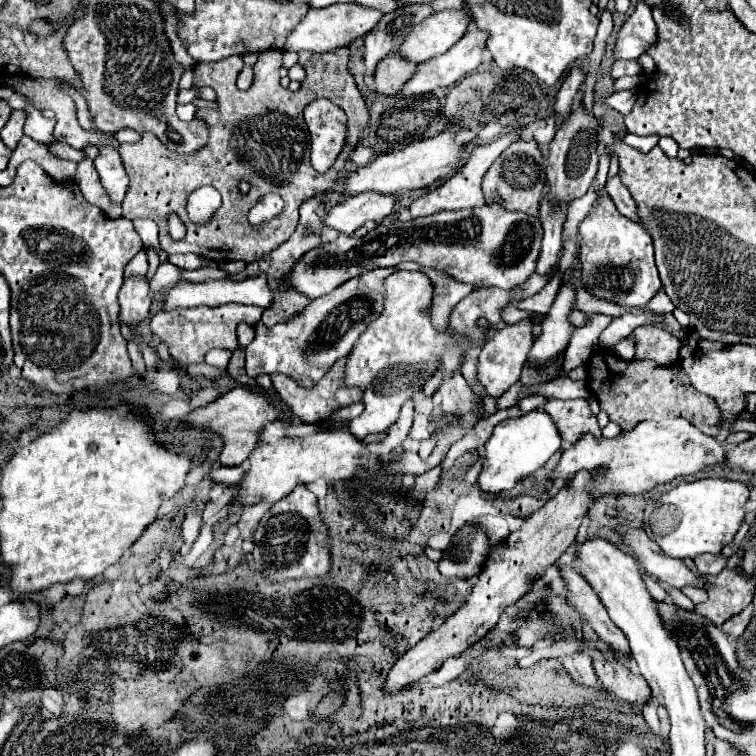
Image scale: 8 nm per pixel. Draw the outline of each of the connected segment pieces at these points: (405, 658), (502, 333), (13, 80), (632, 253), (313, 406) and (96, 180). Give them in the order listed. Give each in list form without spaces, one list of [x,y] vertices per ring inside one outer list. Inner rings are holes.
[[[577,472],[569,486],[561,488],[553,498],[549,498],[537,512],[521,522],[521,528],[511,532],[503,544],[493,546],[483,572],[477,576],[477,584],[471,596],[463,602],[463,606],[447,618],[437,630],[429,632],[419,644],[409,648],[407,654],[399,656],[399,660],[389,670],[389,676],[383,684],[383,692],[395,692],[419,682],[423,676],[439,670],[445,660],[463,654],[471,648],[479,638],[483,638],[489,628],[493,628],[505,610],[505,606],[519,600],[529,590],[529,580],[535,580],[545,574],[547,566],[555,564],[559,556],[575,542],[577,530],[583,518],[593,506],[593,472]]]
[[[525,318],[525,320],[517,322],[517,324],[505,326],[503,330],[493,332],[491,338],[485,342],[485,346],[481,348],[481,354],[479,354],[479,382],[487,388],[489,396],[499,398],[515,382],[519,382],[521,368],[525,364],[527,352],[533,346],[533,326],[535,326],[533,318]]]
[[[9,76],[4,83],[16,93],[25,96],[38,110],[53,110],[57,116],[57,128],[53,138],[65,142],[75,149],[82,150],[93,141],[93,134],[87,132],[78,123],[76,106],[73,100],[55,88],[53,80],[29,78],[28,76]]]
[[[599,194],[599,206],[591,216],[587,216],[581,226],[581,264],[583,264],[583,284],[589,292],[599,298],[625,304],[625,306],[645,306],[651,296],[661,288],[659,272],[655,266],[653,238],[645,228],[613,208],[609,196]]]
[[[341,358],[337,364],[331,366],[331,370],[311,388],[311,390],[305,390],[301,386],[297,386],[291,378],[287,376],[279,376],[279,374],[273,374],[271,380],[273,380],[273,386],[277,388],[277,394],[279,398],[283,400],[285,406],[291,408],[293,414],[297,414],[303,422],[307,424],[319,424],[327,418],[331,418],[331,414],[335,414],[337,410],[345,408],[345,406],[351,406],[355,402],[361,402],[361,390],[359,388],[347,388],[343,384],[343,366],[345,366],[345,358]]]
[[[83,158],[83,160],[77,164],[75,180],[77,180],[77,186],[81,188],[83,196],[85,196],[91,204],[97,204],[99,208],[103,208],[109,218],[121,218],[121,216],[123,216],[121,204],[113,202],[113,200],[109,198],[109,194],[105,192],[103,184],[101,184],[101,178],[99,178],[99,174],[97,174],[91,158]]]

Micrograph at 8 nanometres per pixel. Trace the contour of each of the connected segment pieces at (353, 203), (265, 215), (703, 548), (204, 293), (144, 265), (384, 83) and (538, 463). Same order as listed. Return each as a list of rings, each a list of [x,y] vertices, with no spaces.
[[[363,192],[361,196],[351,196],[343,204],[333,206],[325,216],[325,224],[343,234],[351,234],[367,220],[381,222],[393,212],[393,208],[395,194],[381,196],[379,192]]]
[[[265,194],[265,196],[255,204],[255,208],[249,212],[249,222],[251,222],[253,226],[261,226],[263,222],[269,222],[269,220],[277,218],[277,216],[283,212],[283,206],[285,206],[285,202],[281,200],[281,196]]]
[[[703,478],[675,486],[645,508],[643,528],[667,556],[695,558],[697,554],[719,554],[737,534],[745,520],[749,486],[725,478]]]
[[[255,276],[253,280],[239,280],[239,282],[235,282],[231,278],[205,280],[205,282],[185,282],[183,280],[167,290],[163,310],[195,308],[195,306],[223,306],[223,304],[231,304],[231,302],[269,308],[269,304],[273,304],[273,288],[269,288],[269,280],[265,280],[265,276]]]
[[[141,250],[141,252],[127,264],[127,268],[125,268],[125,278],[131,278],[131,276],[141,276],[141,278],[145,278],[147,270],[149,270],[149,256],[147,256],[145,250]]]
[[[397,54],[383,58],[375,72],[375,90],[379,94],[397,94],[401,84],[405,84],[405,80],[409,80],[417,68],[419,64],[409,64]]]
[[[543,408],[497,424],[493,436],[485,442],[485,458],[481,460],[483,470],[479,474],[481,490],[493,494],[509,492],[517,480],[541,468],[555,452],[559,452],[559,448],[561,448],[561,434],[557,432],[553,418],[547,412],[543,412]]]

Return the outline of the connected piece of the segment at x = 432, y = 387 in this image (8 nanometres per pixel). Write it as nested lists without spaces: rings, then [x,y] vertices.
[[[437,370],[435,374],[426,382],[423,387],[423,393],[427,397],[431,397],[436,389],[440,386],[444,379],[444,372],[442,370]]]

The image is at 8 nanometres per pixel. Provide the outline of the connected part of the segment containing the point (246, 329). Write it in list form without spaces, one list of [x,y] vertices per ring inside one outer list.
[[[239,324],[237,326],[237,334],[239,334],[239,348],[241,350],[245,350],[255,338],[255,330],[251,326],[247,326],[247,324]]]

